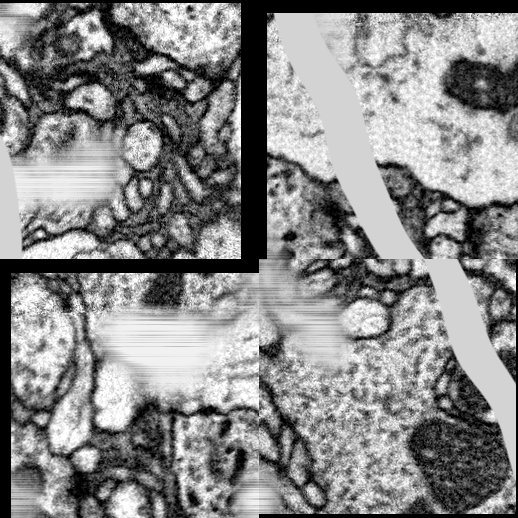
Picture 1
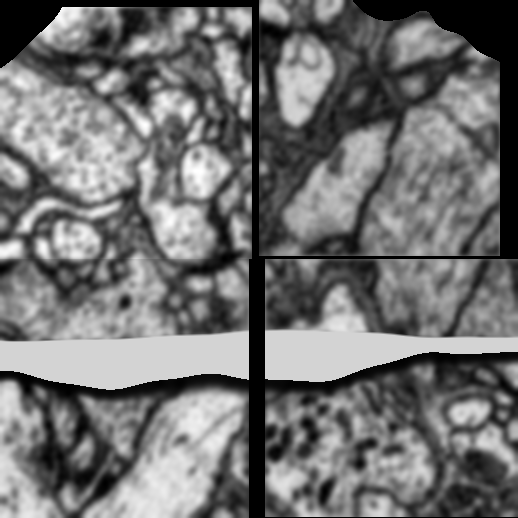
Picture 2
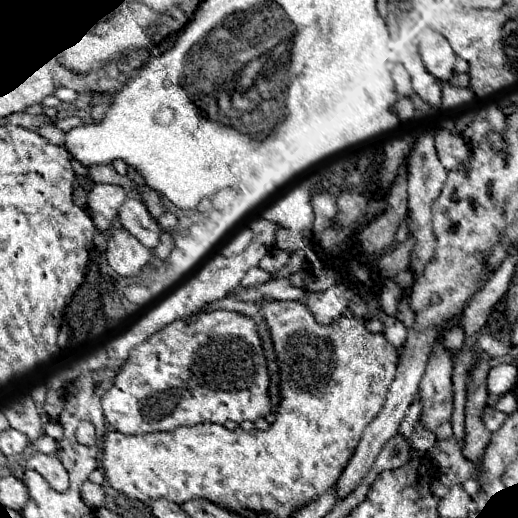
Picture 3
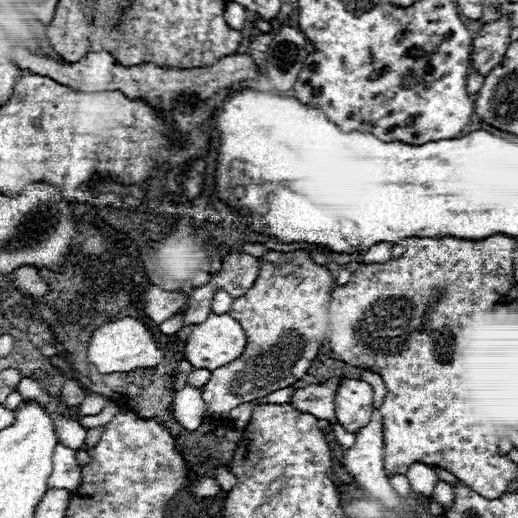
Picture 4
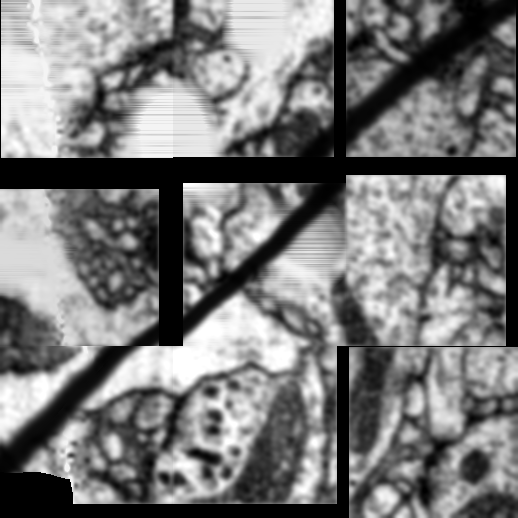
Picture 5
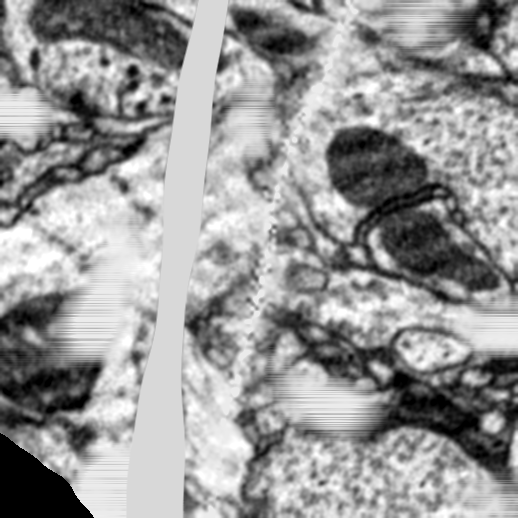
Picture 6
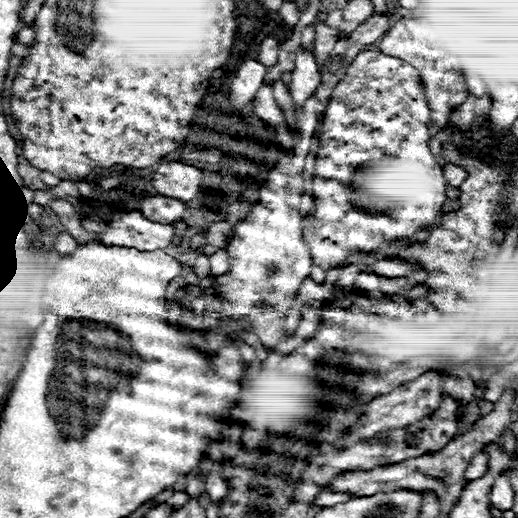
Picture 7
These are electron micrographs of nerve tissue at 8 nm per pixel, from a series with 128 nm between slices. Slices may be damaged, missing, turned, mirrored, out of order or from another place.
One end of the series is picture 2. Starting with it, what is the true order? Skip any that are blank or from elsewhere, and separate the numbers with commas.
2, 4, 1, 5, 6, 3, 7

